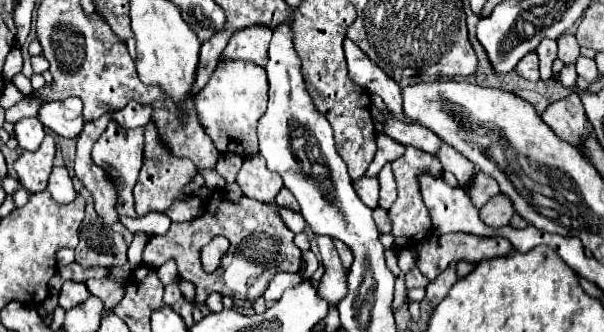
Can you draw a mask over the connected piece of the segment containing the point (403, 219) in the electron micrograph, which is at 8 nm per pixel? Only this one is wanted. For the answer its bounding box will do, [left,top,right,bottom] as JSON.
[388,146,443,247]

